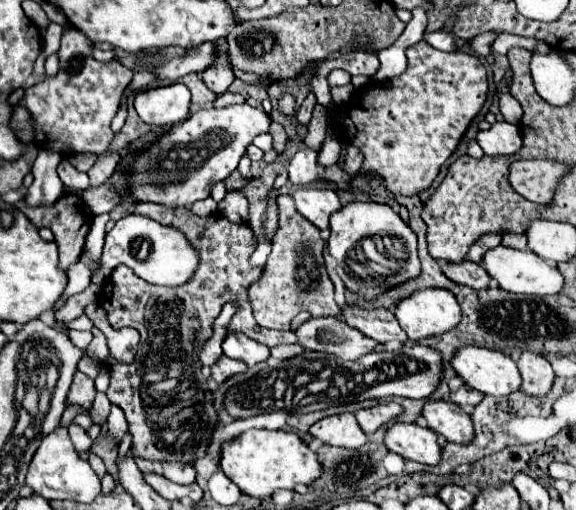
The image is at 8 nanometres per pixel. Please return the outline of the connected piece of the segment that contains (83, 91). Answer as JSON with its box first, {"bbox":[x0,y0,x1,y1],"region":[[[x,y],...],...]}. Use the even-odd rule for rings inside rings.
{"bbox":[23,30,133,156],"region":[[[79,30],[63,32],[59,48],[59,72],[45,76],[39,84],[25,90],[23,102],[33,120],[35,146],[63,156],[105,152],[113,140],[111,120],[119,110],[119,100],[133,80],[133,72],[117,60],[99,62],[91,56],[91,42]]]}

